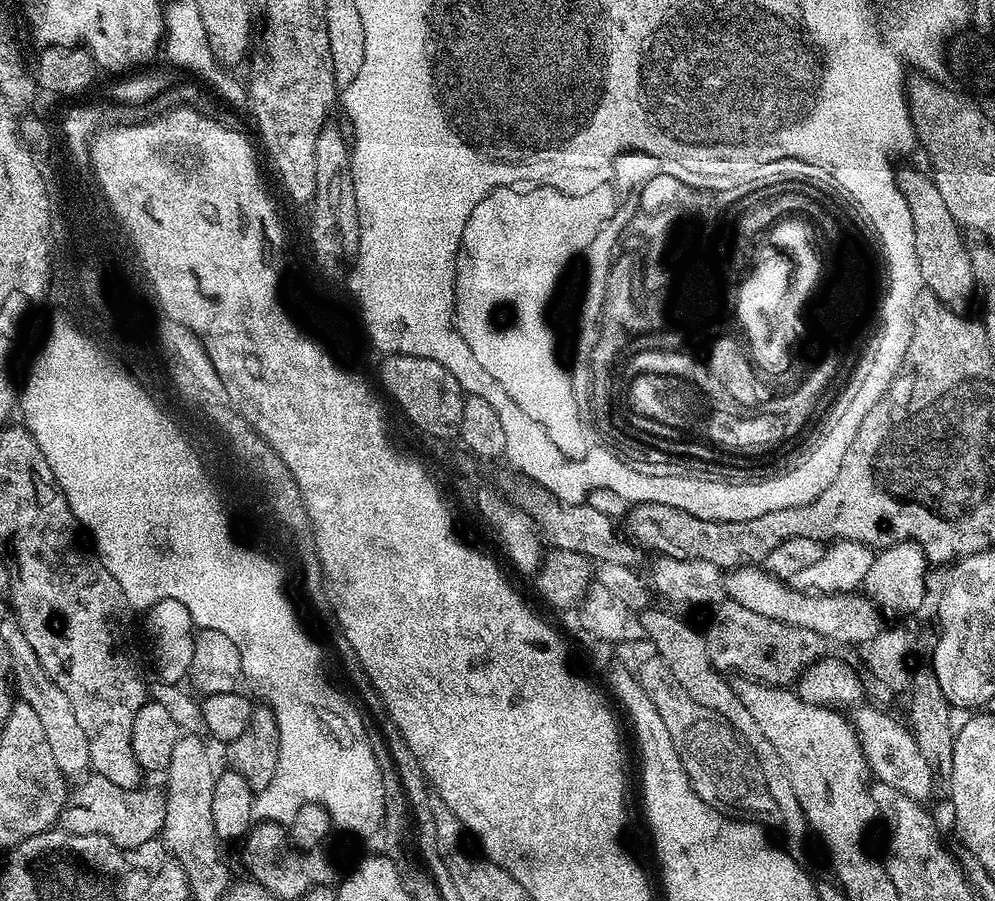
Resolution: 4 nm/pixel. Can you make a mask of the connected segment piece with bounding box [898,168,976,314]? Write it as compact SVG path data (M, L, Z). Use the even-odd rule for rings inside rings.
M916 168L899 169L898 183L911 208L914 218L914 254L918 254L918 270L922 274L922 285L947 308L967 313L974 300L976 282L974 270L971 268L969 245L964 245L962 229L954 222L950 210L946 210L946 202L942 202L942 194L938 194L938 186L927 171L919 172Z

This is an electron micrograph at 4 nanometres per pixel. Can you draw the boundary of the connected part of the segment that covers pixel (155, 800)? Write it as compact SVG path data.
M88 774L71 789L58 824L61 829L79 838L82 834L109 836L118 846L133 848L157 839L164 831L166 796L156 788L123 788L114 786L110 778Z

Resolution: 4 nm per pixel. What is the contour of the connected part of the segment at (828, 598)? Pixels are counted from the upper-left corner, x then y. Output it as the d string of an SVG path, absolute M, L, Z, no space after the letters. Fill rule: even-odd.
M745 566L731 569L723 577L727 599L746 606L771 620L783 624L793 624L795 628L814 630L829 642L837 640L840 644L860 644L867 646L882 631L882 613L863 595L855 591L843 594L809 594L793 590L785 581L768 575L760 566Z

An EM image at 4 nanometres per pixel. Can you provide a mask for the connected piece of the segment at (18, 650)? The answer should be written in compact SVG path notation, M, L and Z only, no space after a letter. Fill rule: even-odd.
M23 642L13 643L12 647L12 673L15 691L19 699L28 703L30 710L38 714L46 734L46 742L50 742L50 750L54 754L54 762L58 762L58 770L66 778L80 778L90 768L90 742L86 742L86 730L82 730L82 722L74 715L70 706L70 698L48 677L38 654L29 644Z

